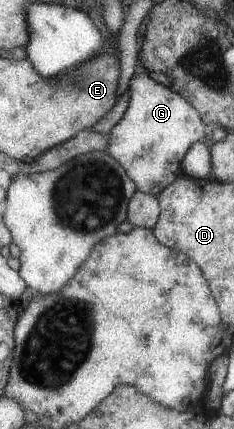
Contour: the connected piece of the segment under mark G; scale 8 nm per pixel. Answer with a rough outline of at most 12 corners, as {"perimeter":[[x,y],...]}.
{"perimeter":[[141,68],[107,151],[158,195],[209,127]]}

